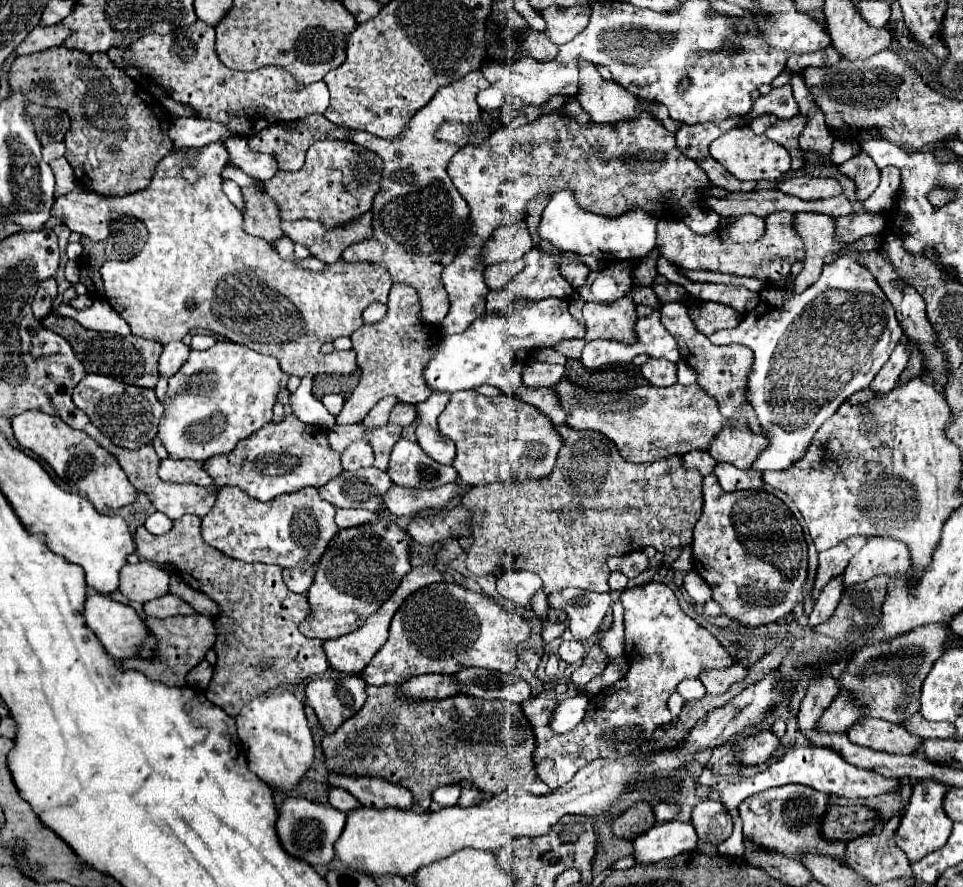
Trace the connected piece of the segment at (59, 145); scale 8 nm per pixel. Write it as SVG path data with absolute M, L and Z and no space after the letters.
M50 142L42 148L42 158L44 162L52 162L54 158L64 156L64 142Z

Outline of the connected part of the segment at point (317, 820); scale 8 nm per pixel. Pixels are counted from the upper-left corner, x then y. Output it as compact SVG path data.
M286 798L278 806L278 822L276 822L276 834L280 838L282 848L298 858L308 862L310 866L328 864L334 858L334 842L340 838L342 828L346 822L346 814L340 810L334 810L330 804L314 804L306 798Z

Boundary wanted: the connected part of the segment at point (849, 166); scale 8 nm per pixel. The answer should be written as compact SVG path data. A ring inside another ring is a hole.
M868 154L852 156L848 162L840 164L840 172L850 176L856 182L856 190L858 190L860 200L866 200L878 188L880 170Z

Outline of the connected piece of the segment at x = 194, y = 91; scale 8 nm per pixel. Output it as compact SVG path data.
M196 20L192 26L178 28L172 34L150 34L136 40L126 48L124 62L152 78L176 102L190 104L200 118L224 122L244 138L282 120L298 120L316 112L322 114L328 106L328 88L322 80L302 86L280 66L262 66L252 72L230 70L218 60L215 42L214 27Z

